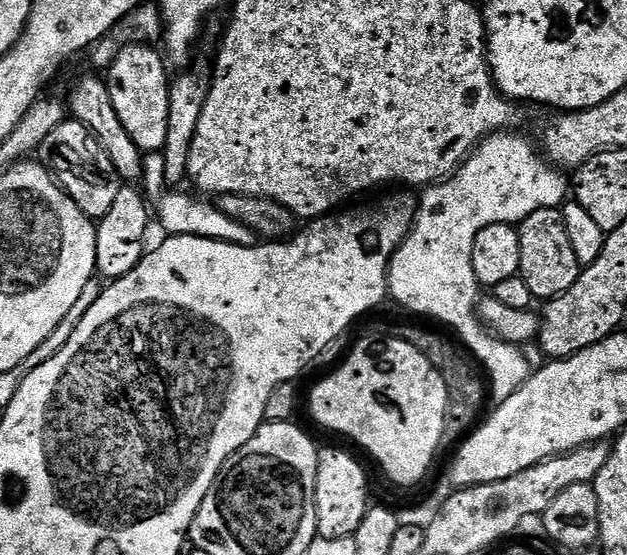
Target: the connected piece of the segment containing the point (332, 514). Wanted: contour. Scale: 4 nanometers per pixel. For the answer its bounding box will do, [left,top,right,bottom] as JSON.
[315,449,367,538]

